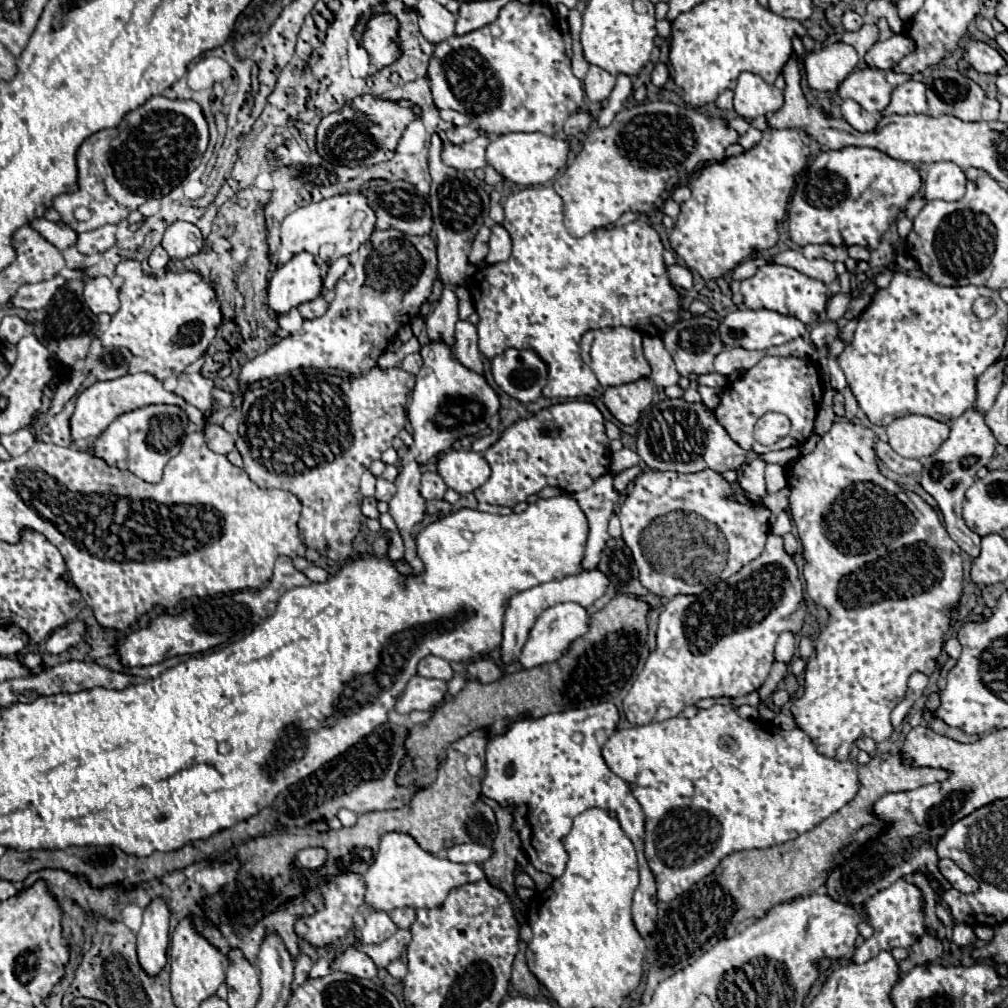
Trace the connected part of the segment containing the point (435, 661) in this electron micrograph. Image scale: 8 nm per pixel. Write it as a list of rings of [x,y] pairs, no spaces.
[[[427,655],[425,659],[419,661],[419,669],[417,673],[421,677],[429,677],[429,679],[441,679],[441,681],[449,681],[453,677],[453,669],[451,665],[435,655]]]

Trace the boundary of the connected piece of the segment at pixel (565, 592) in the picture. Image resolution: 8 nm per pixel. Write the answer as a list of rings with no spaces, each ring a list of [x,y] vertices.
[[[593,569],[593,571],[585,571],[581,575],[565,577],[561,581],[551,581],[551,583],[537,585],[529,591],[523,591],[521,595],[515,595],[513,599],[509,599],[507,611],[505,611],[505,623],[503,623],[503,643],[501,643],[501,661],[503,661],[503,665],[511,665],[513,661],[519,659],[523,643],[527,641],[527,635],[529,635],[535,619],[547,607],[553,607],[553,605],[559,605],[559,603],[565,603],[565,601],[573,601],[573,603],[579,603],[583,607],[589,607],[589,605],[593,605],[595,599],[599,599],[605,593],[607,585],[609,585],[609,579],[601,571]]]

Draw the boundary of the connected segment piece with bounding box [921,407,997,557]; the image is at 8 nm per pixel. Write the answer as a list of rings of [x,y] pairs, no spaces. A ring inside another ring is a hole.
[[[967,409],[961,417],[957,417],[951,425],[951,435],[949,439],[941,445],[941,449],[937,451],[937,455],[925,457],[923,461],[923,473],[921,473],[921,485],[927,493],[931,493],[945,517],[945,529],[951,535],[951,539],[971,557],[977,557],[977,551],[981,549],[981,537],[977,533],[973,533],[963,517],[961,517],[961,503],[965,499],[965,491],[973,485],[975,481],[975,473],[981,467],[987,467],[987,463],[991,461],[993,453],[995,453],[995,437],[991,433],[991,429],[985,425],[983,413],[979,413],[977,409]]]

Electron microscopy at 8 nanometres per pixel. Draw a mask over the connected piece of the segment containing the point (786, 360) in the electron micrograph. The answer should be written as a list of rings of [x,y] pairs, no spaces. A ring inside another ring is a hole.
[[[763,357],[755,367],[751,367],[745,375],[741,375],[741,379],[735,379],[725,387],[721,395],[721,403],[715,407],[715,415],[735,443],[745,447],[747,451],[767,453],[775,449],[801,445],[811,437],[817,417],[817,405],[821,397],[823,397],[823,383],[819,379],[817,367],[811,361],[797,357]],[[769,411],[789,415],[791,431],[783,441],[765,447],[761,443],[755,443],[753,425],[761,415]]]

